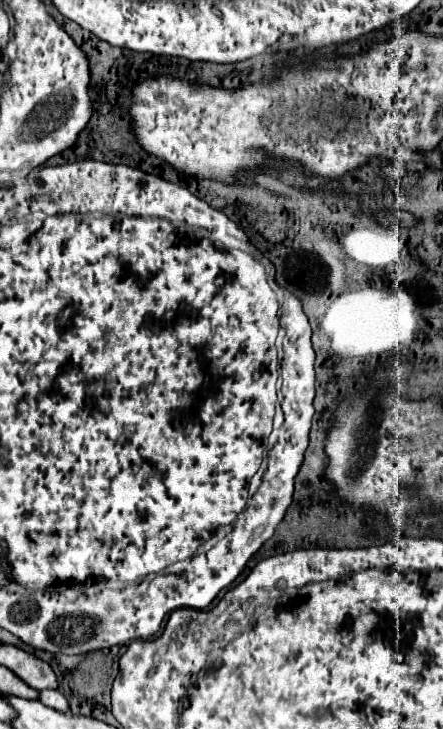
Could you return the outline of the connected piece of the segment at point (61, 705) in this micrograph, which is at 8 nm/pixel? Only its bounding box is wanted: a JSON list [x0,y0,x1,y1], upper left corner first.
[39,689,69,711]

